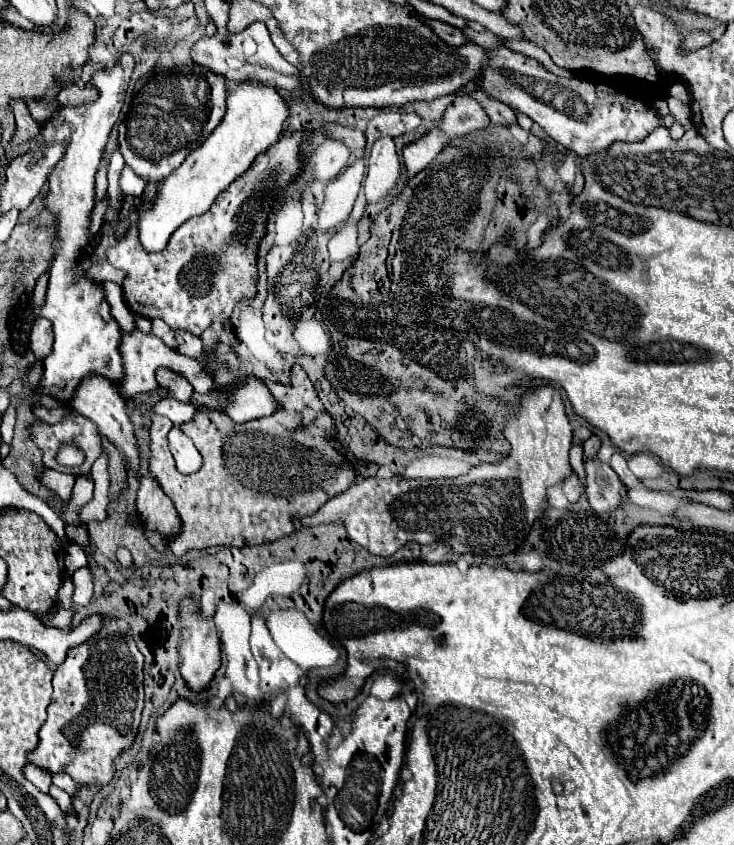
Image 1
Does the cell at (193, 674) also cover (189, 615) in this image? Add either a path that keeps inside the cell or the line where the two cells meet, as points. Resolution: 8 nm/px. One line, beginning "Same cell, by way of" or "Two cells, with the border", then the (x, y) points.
Same cell, by way of (196, 649)

